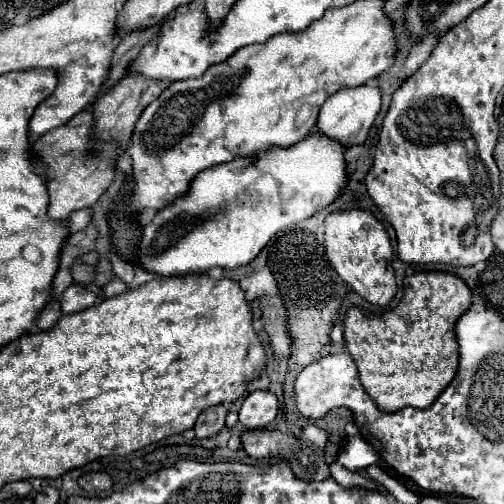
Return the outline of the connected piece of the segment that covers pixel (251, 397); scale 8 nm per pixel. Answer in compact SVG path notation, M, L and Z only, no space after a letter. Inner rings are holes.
M256 390L246 396L238 414L240 414L240 424L246 430L262 430L276 418L278 398L268 390Z

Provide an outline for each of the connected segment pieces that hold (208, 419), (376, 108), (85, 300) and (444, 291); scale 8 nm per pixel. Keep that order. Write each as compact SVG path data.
M224 404L206 408L206 410L198 416L198 420L196 420L196 424L194 424L196 438L208 438L208 436L218 434L218 432L224 428L226 414L228 414L228 408L226 408Z
M362 84L362 86L352 86L352 88L340 88L330 96L318 118L318 130L324 132L326 136L332 136L334 140L340 140L346 146L362 144L368 136L368 130L380 112L380 88L374 84Z
M72 284L72 286L62 294L60 306L62 306L62 312L64 312L64 314L74 314L74 312L80 312L80 310L90 308L94 302L96 302L96 294L94 294L94 292L90 292L90 290L88 290L86 286L82 286L82 284Z
M418 272L404 280L404 296L396 308L384 314L362 314L360 308L352 306L344 318L344 346L356 362L362 386L374 398L380 410L396 412L406 406L428 408L452 382L458 368L458 342L454 336L454 324L460 314L470 306L468 286L454 274L446 272Z

